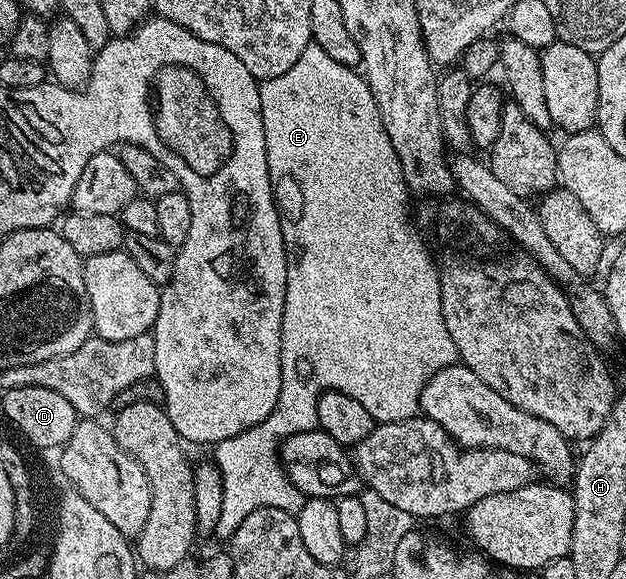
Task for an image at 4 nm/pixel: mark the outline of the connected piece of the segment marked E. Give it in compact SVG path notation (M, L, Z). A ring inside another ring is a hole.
M309 46L305 49L305 53L301 53L301 57L297 57L297 61L293 65L293 69L285 69L285 73L281 73L281 77L273 77L272 79L265 79L260 82L259 85L259 96L261 97L261 117L263 118L263 124L265 125L265 149L267 150L267 160L269 161L269 177L271 178L271 192L275 195L275 208L279 211L279 220L281 221L281 233L283 234L283 240L285 241L285 253L287 254L287 284L285 285L285 309L283 310L283 320L281 321L281 397L277 401L277 405L273 409L273 413L269 413L269 417L265 417L265 421L261 421L257 425L253 425L249 429L245 429L245 433L237 433L237 437L229 437L225 441L214 444L213 451L215 451L215 456L213 456L213 462L218 467L220 473L223 475L223 491L224 500L221 503L221 515L220 520L217 521L216 529L214 531L214 538L223 539L223 541L230 540L231 534L237 529L237 525L241 525L241 521L245 521L245 517L249 513L253 513L258 507L270 506L276 507L277 509L285 509L292 513L298 512L299 508L302 507L305 496L300 493L300 491L295 488L293 484L289 481L289 477L283 471L283 464L279 462L279 456L277 454L284 439L287 439L290 435L296 435L302 431L313 431L316 430L319 418L317 417L317 401L319 396L325 391L340 391L345 393L346 396L359 395L359 400L363 399L361 405L364 403L371 403L373 399L373 405L377 405L377 413L382 417L385 417L387 413L385 411L393 411L393 423L398 420L407 420L414 418L420 414L421 408L419 406L419 398L423 392L423 387L426 385L428 379L432 379L435 374L441 369L452 366L456 362L457 356L455 353L455 346L453 345L453 337L449 337L449 329L445 329L445 317L443 316L443 310L441 309L441 285L439 284L439 276L441 274L440 268L437 266L435 268L435 263L431 260L431 255L429 252L423 248L423 239L421 236L415 232L415 227L413 224L407 220L407 198L409 198L409 192L407 189L407 183L403 180L403 170L401 169L401 161L397 157L397 153L393 149L393 145L389 141L389 133L385 133L385 125L381 121L381 113L377 109L377 101L373 97L373 93L369 89L366 78L356 68L346 67L341 65L337 61L333 61L333 57L329 57L329 53L325 53L325 49L321 49L317 46ZM271 483L271 499L266 499L265 496L259 495L256 499L250 499L247 496L247 491L263 491Z

